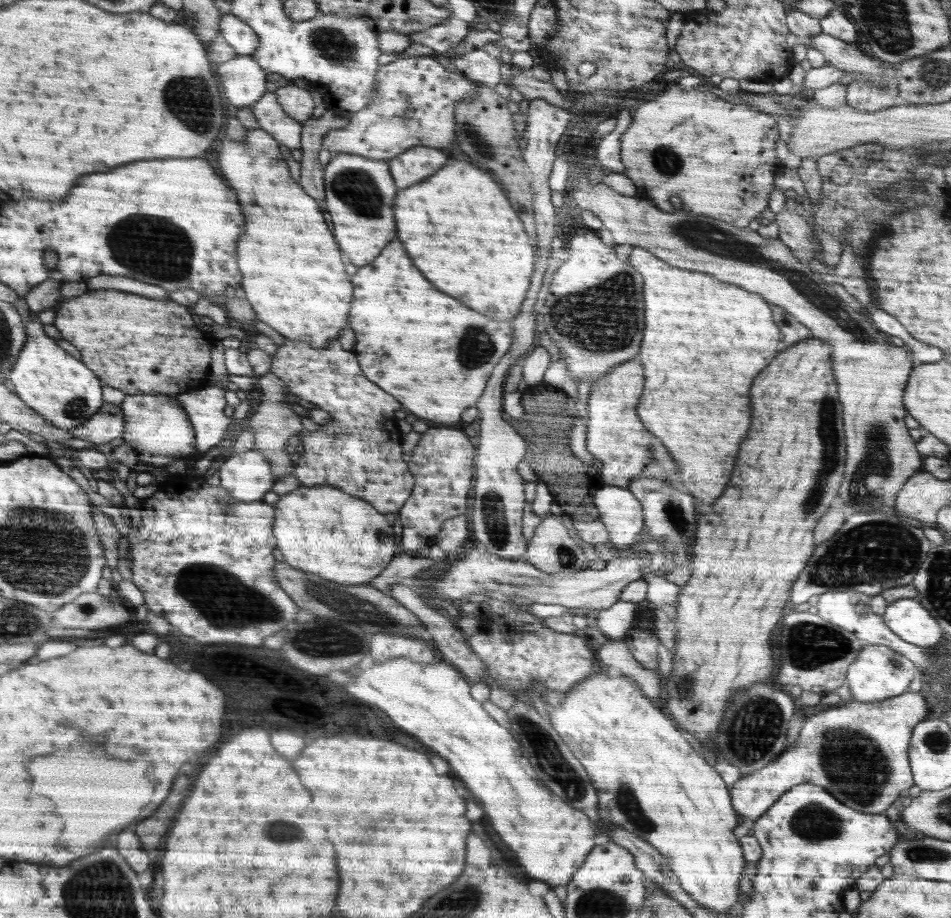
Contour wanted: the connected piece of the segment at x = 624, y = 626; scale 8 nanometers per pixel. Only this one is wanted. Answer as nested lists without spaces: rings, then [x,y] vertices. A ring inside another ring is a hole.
[[[616,601],[612,606],[599,611],[596,624],[608,639],[621,640],[632,627],[639,605],[635,602]]]

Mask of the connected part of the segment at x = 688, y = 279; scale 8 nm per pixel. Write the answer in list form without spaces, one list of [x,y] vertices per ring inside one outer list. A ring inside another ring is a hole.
[[[640,246],[632,247],[627,262],[642,274],[646,282],[646,342],[642,342],[642,354],[638,354],[646,380],[638,404],[638,416],[646,430],[654,430],[654,434],[678,454],[678,462],[682,462],[682,484],[698,500],[712,504],[730,480],[738,444],[750,424],[750,384],[756,374],[782,352],[782,332],[776,322],[772,322],[773,306],[768,306],[769,301],[761,295],[718,282],[713,275],[669,266]],[[686,426],[724,426],[724,456],[720,454],[712,460],[708,454],[698,452],[692,440],[688,440]]]

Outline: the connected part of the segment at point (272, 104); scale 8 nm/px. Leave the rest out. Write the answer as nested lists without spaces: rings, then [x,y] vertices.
[[[266,91],[258,101],[250,106],[260,129],[268,131],[288,150],[301,150],[302,122],[290,118],[280,106],[276,95]]]

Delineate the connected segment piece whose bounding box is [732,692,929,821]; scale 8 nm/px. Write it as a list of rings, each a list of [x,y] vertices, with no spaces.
[[[924,692],[899,694],[885,701],[854,702],[829,708],[805,719],[794,743],[760,770],[740,777],[732,786],[734,808],[744,819],[756,821],[790,788],[814,782],[863,814],[884,813],[902,790],[915,786],[908,766],[914,727],[929,715]]]

